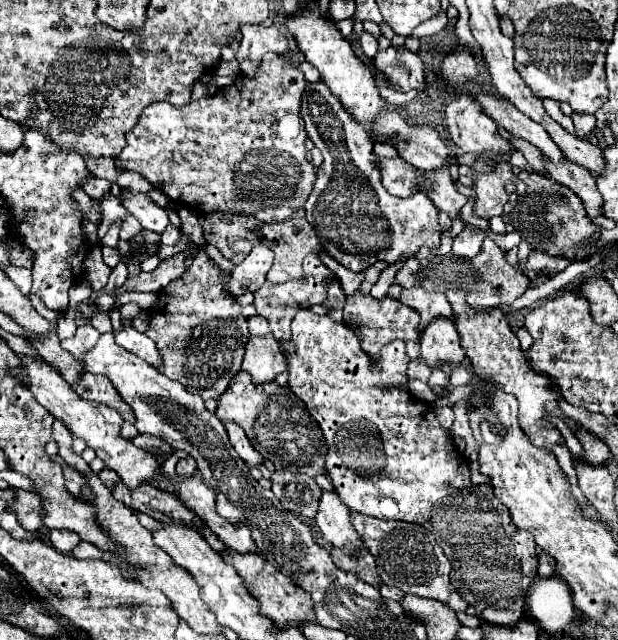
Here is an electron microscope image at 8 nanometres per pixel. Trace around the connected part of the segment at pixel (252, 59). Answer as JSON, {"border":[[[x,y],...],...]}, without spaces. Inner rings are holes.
{"border":[[[243,24],[239,26],[243,40],[239,42],[239,50],[235,52],[235,58],[241,64],[241,72],[249,78],[255,77],[255,70],[267,52],[275,54],[287,54],[287,38],[281,34],[279,28],[263,28],[263,26],[253,26],[253,24]]]}

